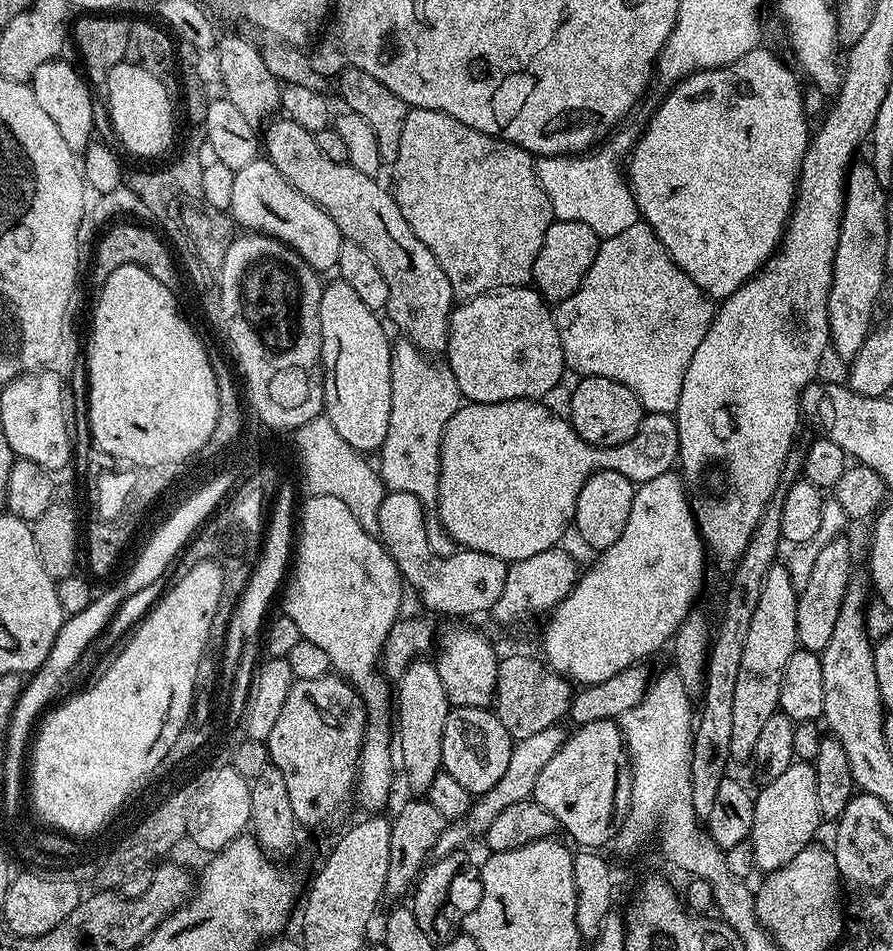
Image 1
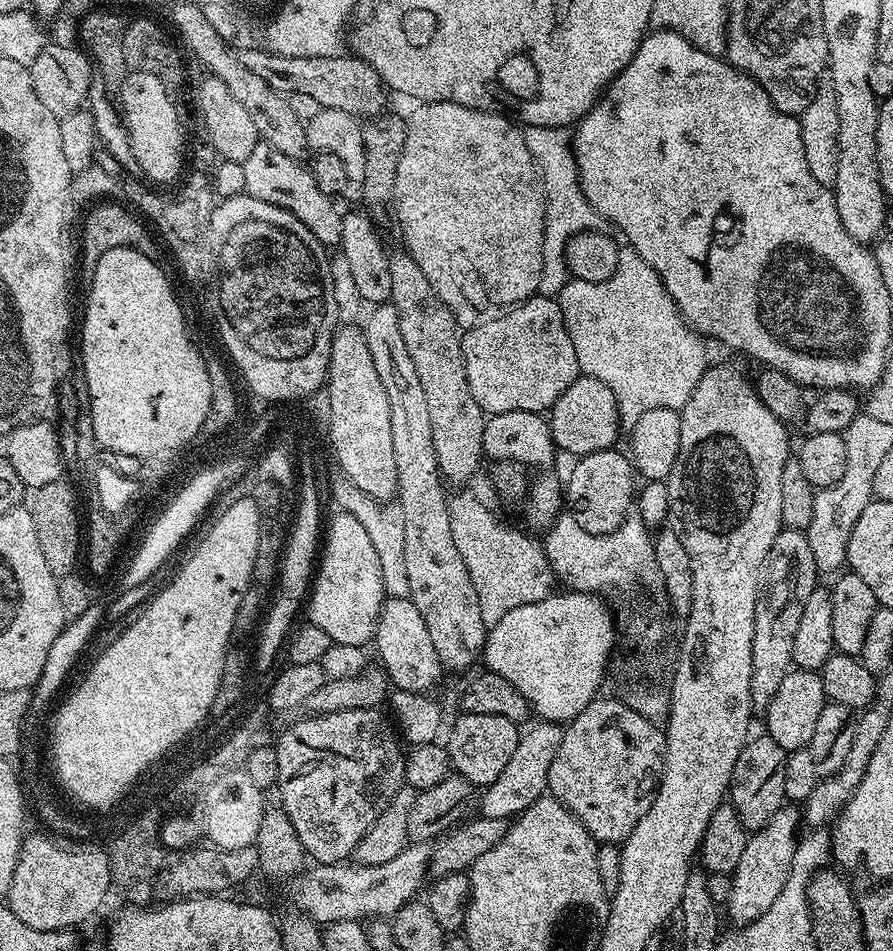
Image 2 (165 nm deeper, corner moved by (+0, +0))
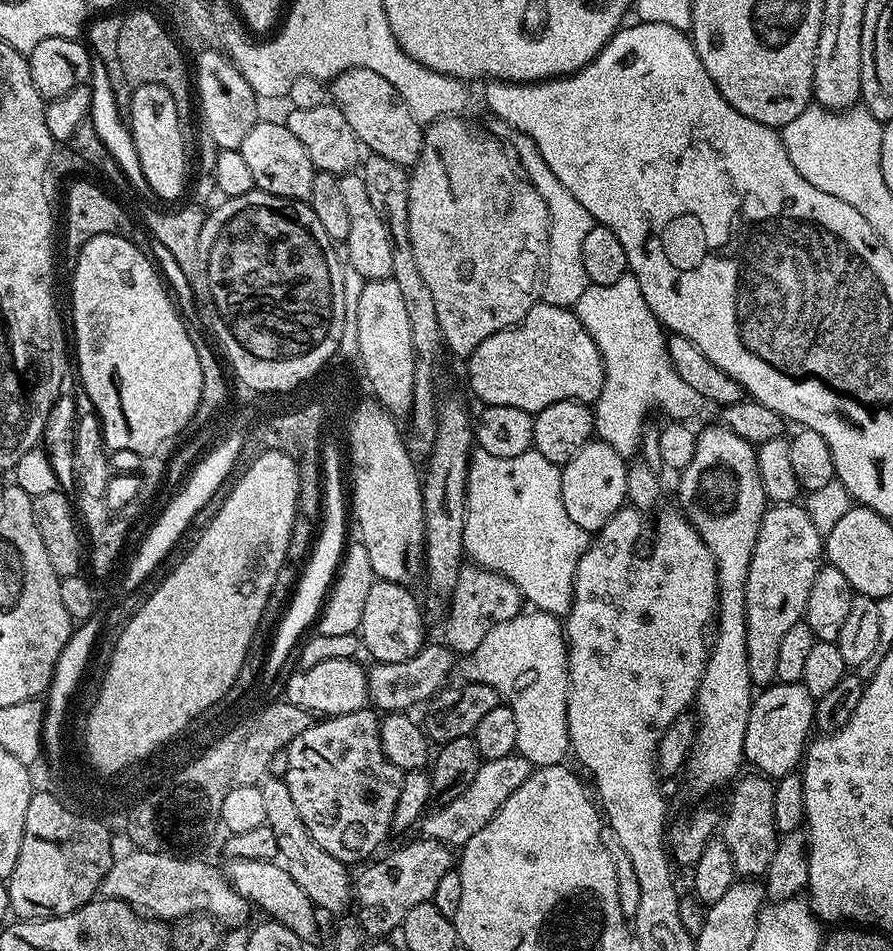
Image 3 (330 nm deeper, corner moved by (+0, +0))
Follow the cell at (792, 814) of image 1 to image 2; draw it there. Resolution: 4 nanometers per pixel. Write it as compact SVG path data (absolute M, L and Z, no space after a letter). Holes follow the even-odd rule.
M785 806L776 811L766 826L749 835L746 850L742 850L742 858L738 858L736 871L731 873L732 889L726 911L733 920L733 925L752 924L759 916L766 914L766 910L770 910L770 905L774 903L774 898L782 894L782 886L786 886L788 881L801 828L801 809L796 806Z

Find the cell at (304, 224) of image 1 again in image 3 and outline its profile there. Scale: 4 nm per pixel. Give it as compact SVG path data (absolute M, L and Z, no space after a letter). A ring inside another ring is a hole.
M261 119L242 138L239 147L242 158L246 158L250 175L254 177L256 188L266 194L281 196L287 200L307 201L310 198L310 186L314 183L316 169L310 162L310 154L302 147L302 142L290 134L287 123L275 124L272 120Z

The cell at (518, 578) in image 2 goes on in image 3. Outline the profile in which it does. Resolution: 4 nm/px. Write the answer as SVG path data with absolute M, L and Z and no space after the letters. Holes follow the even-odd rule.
M471 562L465 563L450 597L448 615L442 624L443 643L456 654L473 652L482 642L482 638L486 638L486 634L490 634L490 630L498 626L498 622L514 618L521 610L522 597L512 580L485 568L478 568Z

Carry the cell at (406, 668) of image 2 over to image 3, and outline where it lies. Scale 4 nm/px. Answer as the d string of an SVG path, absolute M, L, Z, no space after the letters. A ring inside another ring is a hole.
M373 579L370 594L366 594L366 606L360 608L358 635L363 651L369 652L377 664L406 662L414 658L426 643L426 621L419 599L412 597L411 587L395 584L389 580Z

